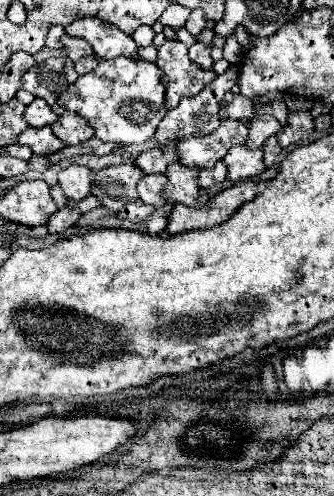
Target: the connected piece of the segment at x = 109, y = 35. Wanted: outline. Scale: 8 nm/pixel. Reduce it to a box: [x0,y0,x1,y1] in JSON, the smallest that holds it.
[66,20,138,60]

